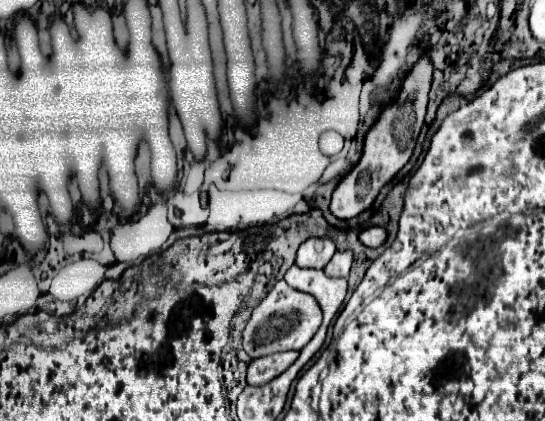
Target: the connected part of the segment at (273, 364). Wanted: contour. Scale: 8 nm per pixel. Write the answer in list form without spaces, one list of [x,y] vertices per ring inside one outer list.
[[[280,352],[280,354],[270,354],[264,358],[256,358],[248,364],[248,384],[250,386],[262,386],[280,376],[284,370],[288,370],[296,362],[298,352]]]

